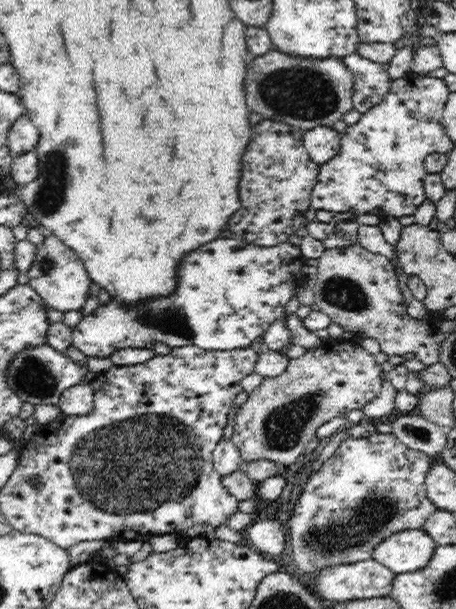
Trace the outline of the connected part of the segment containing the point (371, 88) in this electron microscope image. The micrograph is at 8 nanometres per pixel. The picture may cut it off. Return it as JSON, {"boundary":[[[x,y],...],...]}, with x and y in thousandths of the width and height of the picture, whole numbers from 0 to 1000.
{"boundary":[[[785,85],[757,92],[752,100],[774,120],[774,177],[798,186],[838,167],[862,133],[838,105],[807,99]]]}

